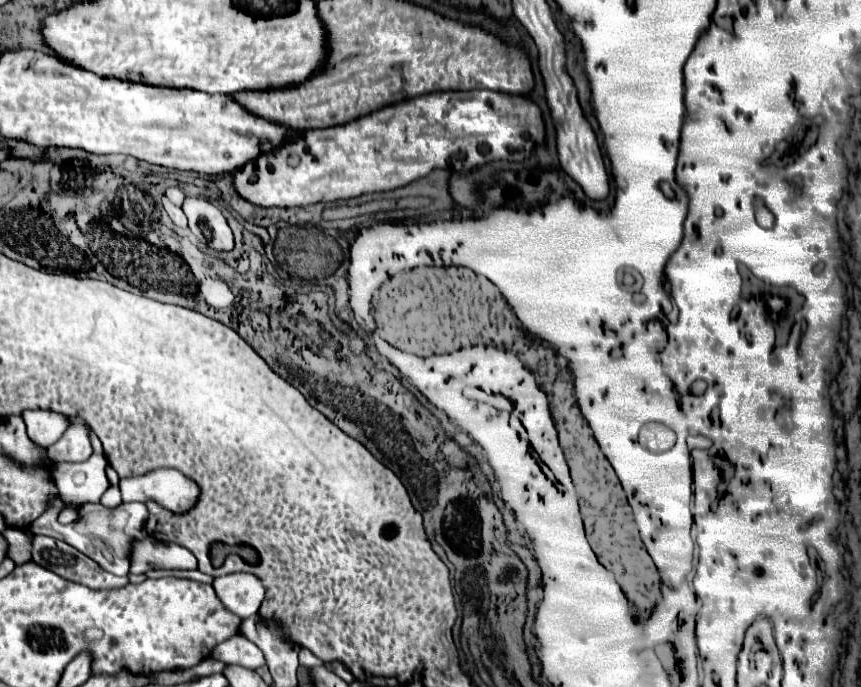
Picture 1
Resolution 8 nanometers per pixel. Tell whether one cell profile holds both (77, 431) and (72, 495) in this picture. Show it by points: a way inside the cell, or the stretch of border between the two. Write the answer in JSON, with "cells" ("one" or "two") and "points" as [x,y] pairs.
{"cells":"two","points":[[53,463],[63,461],[71,463],[82,463],[90,459],[91,455],[93,454],[93,446],[91,445],[91,440],[89,439],[88,427]]}

